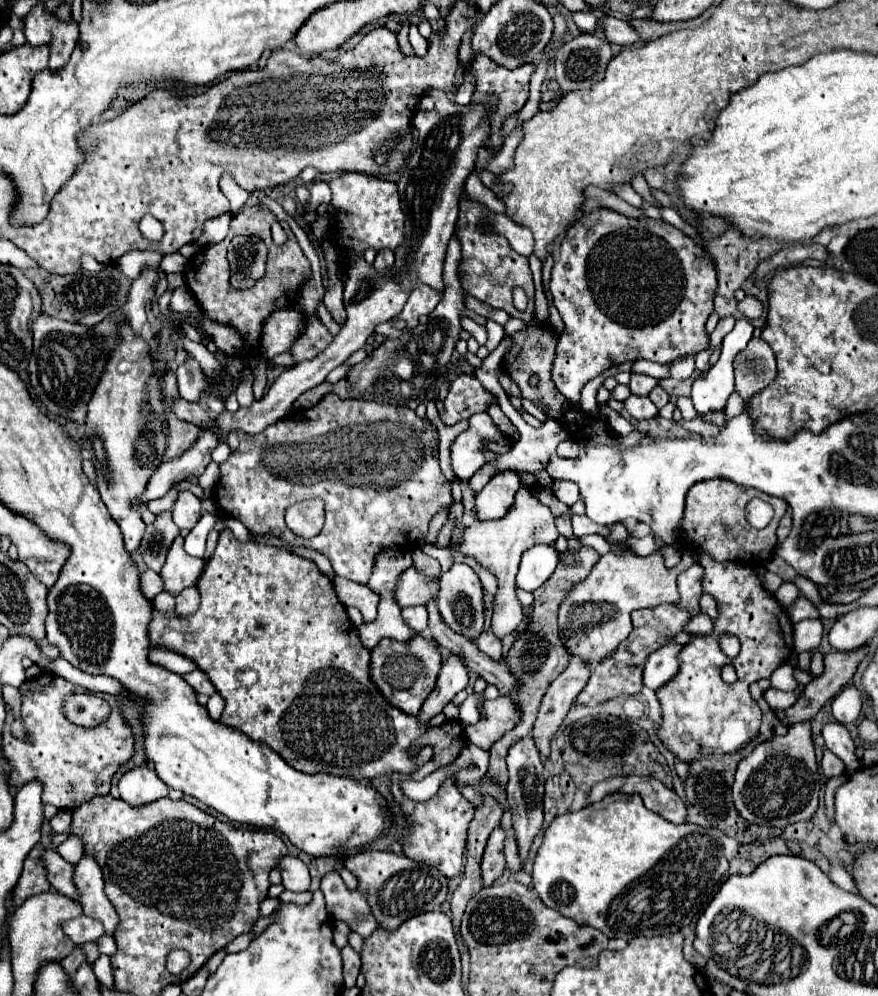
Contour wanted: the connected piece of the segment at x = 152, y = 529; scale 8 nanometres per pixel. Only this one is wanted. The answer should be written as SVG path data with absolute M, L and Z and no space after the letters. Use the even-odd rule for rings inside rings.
M160 513L156 517L154 525L146 527L140 551L142 551L142 557L150 569L160 573L164 559L166 559L166 551L170 549L172 541L178 535L180 535L180 529L174 525L170 513Z

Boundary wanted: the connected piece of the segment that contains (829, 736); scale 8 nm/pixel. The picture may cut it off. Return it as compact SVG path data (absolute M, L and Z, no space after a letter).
M826 723L822 729L822 737L826 741L828 751L832 751L834 755L838 755L844 763L848 771L854 771L860 767L860 761L854 757L854 741L848 733L848 729L842 723Z

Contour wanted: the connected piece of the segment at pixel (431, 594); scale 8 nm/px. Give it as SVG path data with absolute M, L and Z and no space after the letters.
M414 567L406 569L396 581L396 603L400 609L410 605L426 605L428 599L434 599L438 593L438 577L428 581Z

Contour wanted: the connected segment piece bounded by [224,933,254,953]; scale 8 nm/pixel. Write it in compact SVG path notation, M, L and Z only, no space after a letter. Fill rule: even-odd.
M244 933L244 935L240 935L240 937L236 937L232 943L228 943L226 945L226 953L232 953L232 951L242 951L242 949L246 949L248 947L248 943L250 943L250 939L252 939L254 935L252 933Z

